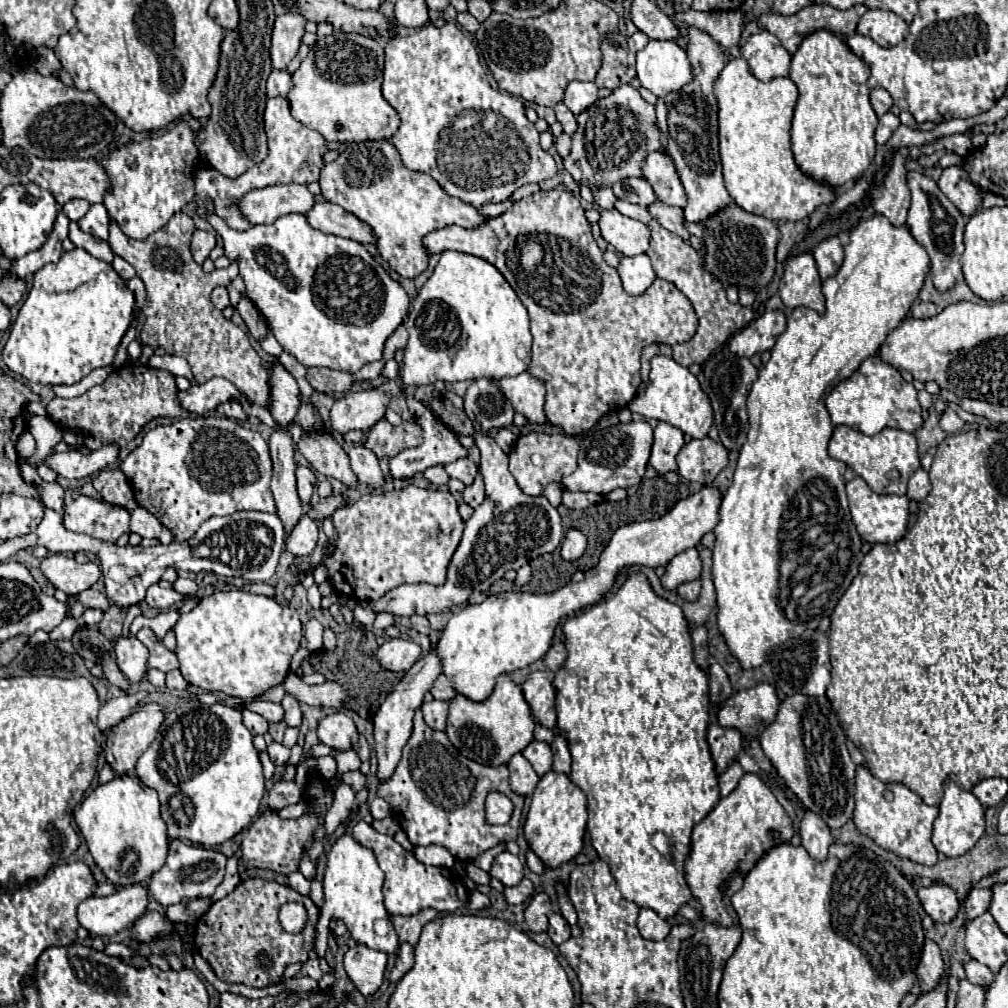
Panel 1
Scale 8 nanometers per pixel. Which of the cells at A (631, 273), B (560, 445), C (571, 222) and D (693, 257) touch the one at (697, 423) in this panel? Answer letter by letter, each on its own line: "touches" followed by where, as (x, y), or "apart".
A: apart
B: apart
C: touches (631, 400)
D: touches (679, 363)

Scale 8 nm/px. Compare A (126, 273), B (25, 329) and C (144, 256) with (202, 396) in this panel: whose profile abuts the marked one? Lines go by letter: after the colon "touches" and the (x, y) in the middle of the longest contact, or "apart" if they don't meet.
A: apart
B: apart
C: touches (231, 383)

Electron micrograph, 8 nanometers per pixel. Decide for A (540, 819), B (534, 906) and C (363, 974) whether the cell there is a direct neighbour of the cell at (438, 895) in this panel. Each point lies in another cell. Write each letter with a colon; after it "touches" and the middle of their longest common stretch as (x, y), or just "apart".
A: apart
B: apart
C: apart

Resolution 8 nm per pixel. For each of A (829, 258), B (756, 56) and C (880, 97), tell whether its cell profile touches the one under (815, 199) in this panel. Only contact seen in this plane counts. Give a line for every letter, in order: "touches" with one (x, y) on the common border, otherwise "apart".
A: apart
B: touches (755, 75)
C: apart

